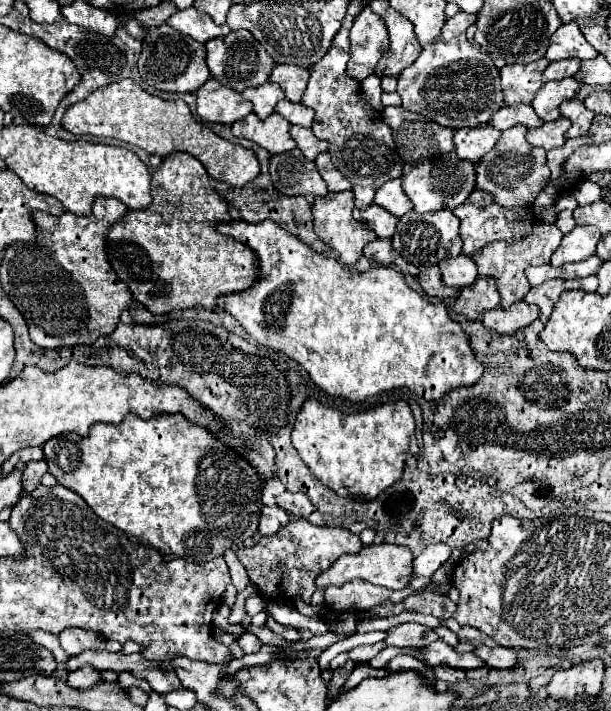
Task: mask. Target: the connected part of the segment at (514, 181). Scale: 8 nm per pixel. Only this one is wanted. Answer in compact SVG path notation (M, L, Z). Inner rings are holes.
M525 125L503 131L493 151L489 151L485 157L481 157L481 163L477 163L477 187L491 193L501 207L533 207L537 195L545 189L545 183L551 177L545 151L531 147L525 139L525 133Z

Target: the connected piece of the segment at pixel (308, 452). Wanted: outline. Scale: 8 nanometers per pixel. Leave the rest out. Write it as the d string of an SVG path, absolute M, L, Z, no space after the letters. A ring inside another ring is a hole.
M309 397L293 427L293 447L311 473L341 497L375 499L401 479L405 459L417 453L415 419L407 401L389 401L365 413L341 413Z

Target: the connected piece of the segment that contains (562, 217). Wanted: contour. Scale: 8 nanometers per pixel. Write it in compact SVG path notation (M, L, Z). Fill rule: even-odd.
M561 211L559 215L557 215L557 221L555 221L555 225L563 231L563 233L569 233L569 231L573 231L573 227L575 227L575 219L573 219L573 213L571 211Z

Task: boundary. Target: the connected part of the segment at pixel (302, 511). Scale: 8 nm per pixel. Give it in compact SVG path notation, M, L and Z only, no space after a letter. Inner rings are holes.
M281 493L277 497L279 507L283 507L285 511L291 511L291 515L295 517L309 517L315 511L315 505L303 495L303 493Z

